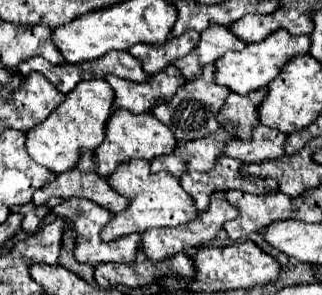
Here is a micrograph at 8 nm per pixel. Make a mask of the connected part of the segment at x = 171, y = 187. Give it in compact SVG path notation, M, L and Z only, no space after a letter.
M137 161L137 163L127 163L125 167L117 169L117 175L107 177L109 183L113 183L113 189L117 189L117 193L125 193L125 197L131 199L129 207L117 215L113 215L109 227L103 229L103 239L105 241L113 241L131 233L145 233L149 229L157 229L157 227L177 227L177 225L185 225L189 221L193 221L199 211L195 207L193 197L181 187L179 177L171 175L171 173L151 173L149 169L149 161Z

